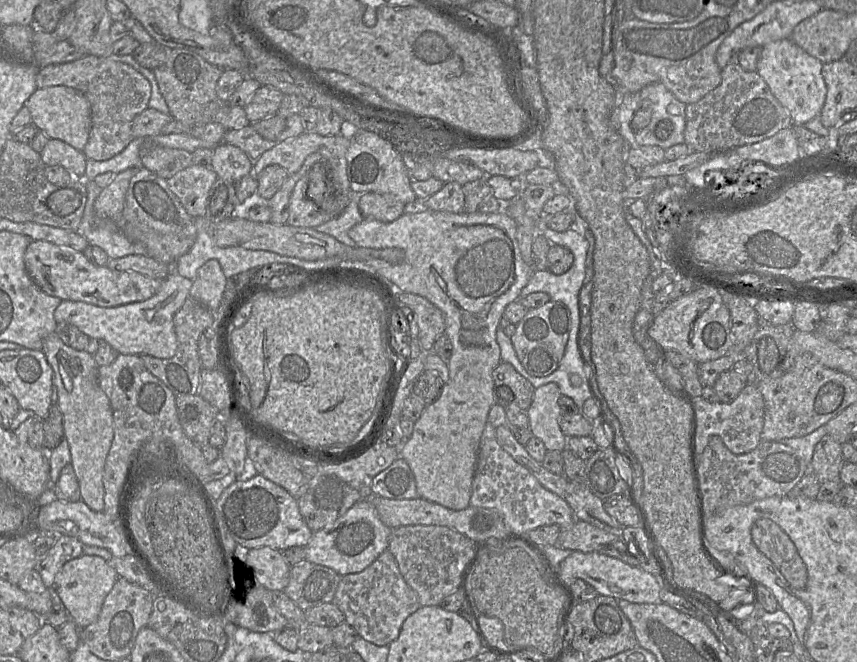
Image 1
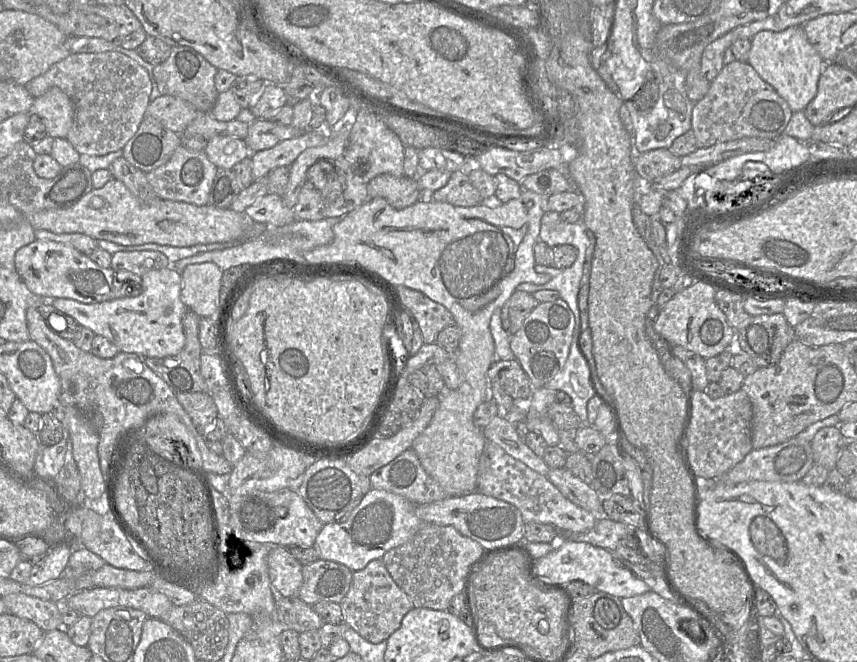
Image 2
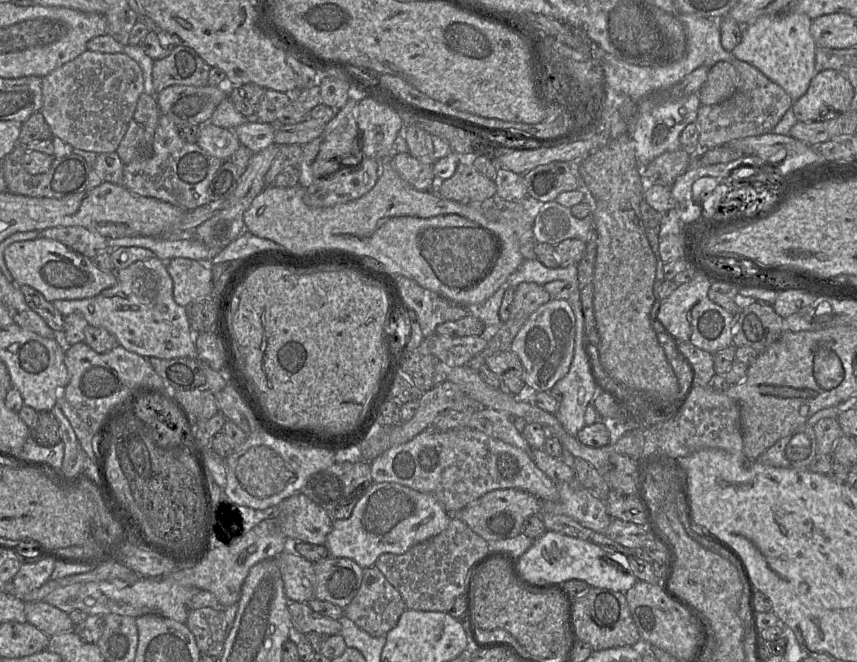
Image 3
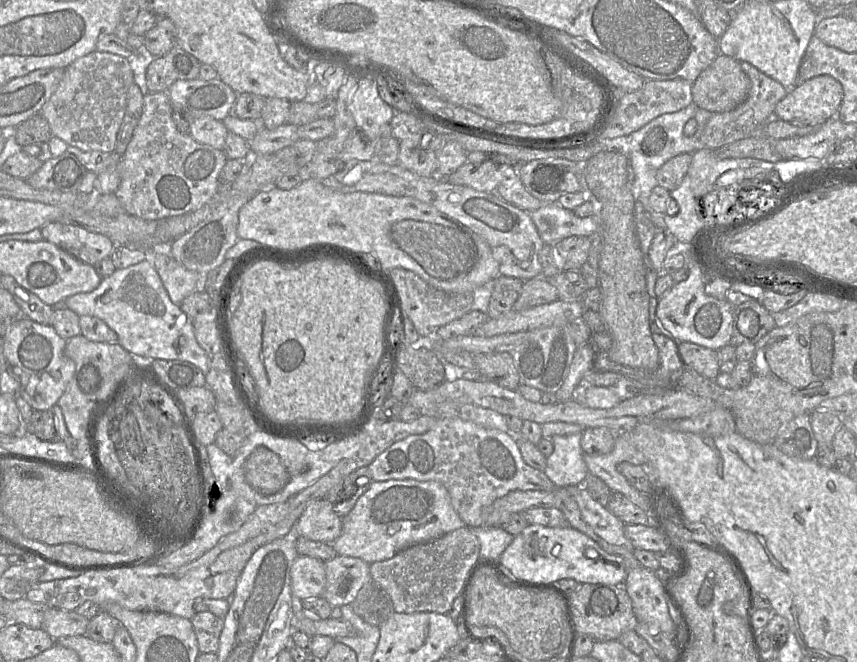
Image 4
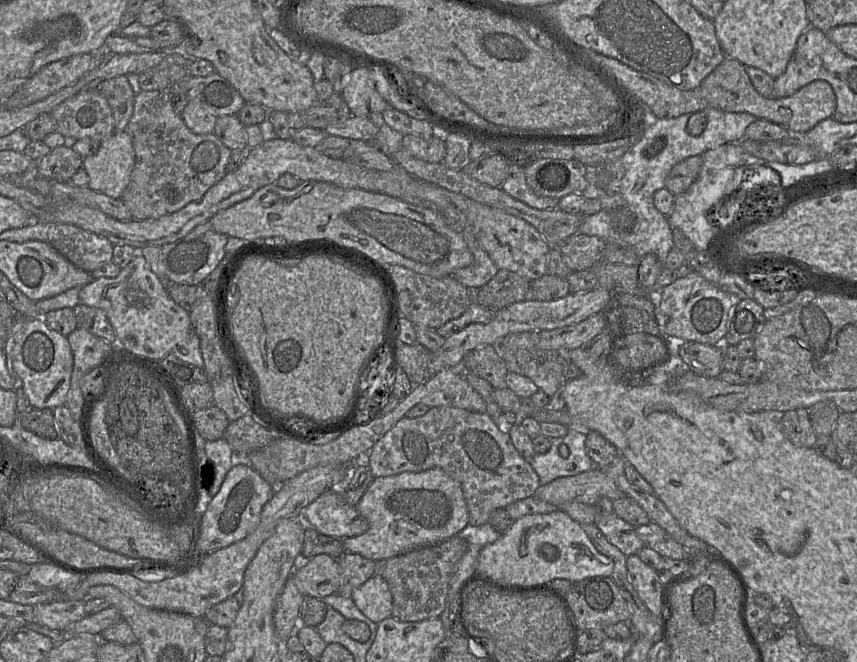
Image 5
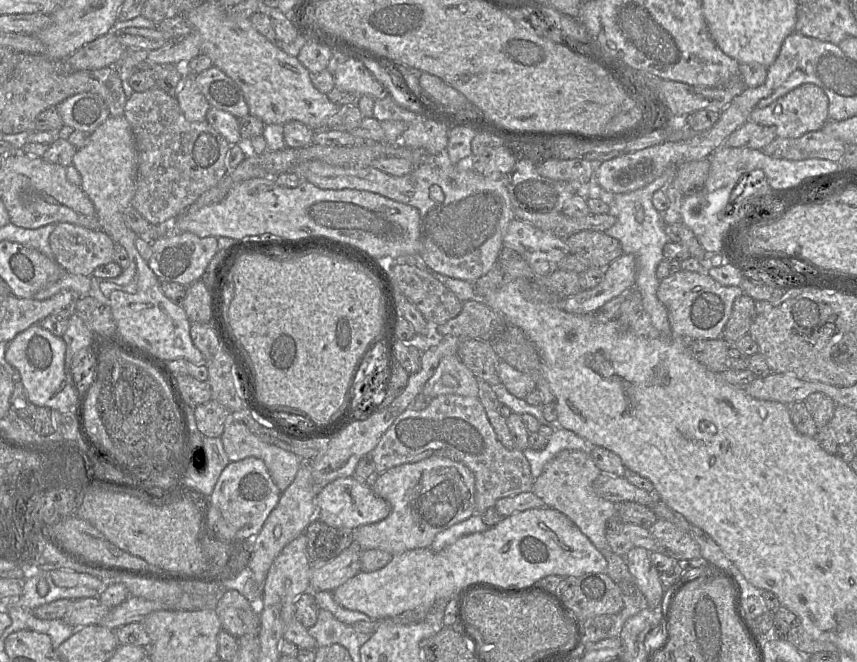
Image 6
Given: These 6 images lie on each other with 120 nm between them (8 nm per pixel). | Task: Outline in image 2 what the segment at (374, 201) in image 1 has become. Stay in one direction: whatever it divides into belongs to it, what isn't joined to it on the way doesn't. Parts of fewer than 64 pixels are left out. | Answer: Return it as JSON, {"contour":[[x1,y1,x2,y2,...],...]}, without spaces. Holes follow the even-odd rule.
{"contour":[[381,174,373,178,367,188,368,199,382,197,396,209,411,206,423,197,417,177]]}

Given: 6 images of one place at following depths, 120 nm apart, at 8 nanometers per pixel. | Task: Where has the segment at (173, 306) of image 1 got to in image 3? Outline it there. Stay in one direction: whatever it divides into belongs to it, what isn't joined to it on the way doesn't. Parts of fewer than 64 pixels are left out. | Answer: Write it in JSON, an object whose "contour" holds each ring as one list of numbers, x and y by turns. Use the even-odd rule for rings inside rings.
{"contour":[[154,257,114,271,117,277,114,286,92,298,55,300,52,302,54,307,63,316,83,315,89,325,106,329,115,336,120,346,144,358,197,359,195,334,185,307,174,300,173,281,164,261]]}

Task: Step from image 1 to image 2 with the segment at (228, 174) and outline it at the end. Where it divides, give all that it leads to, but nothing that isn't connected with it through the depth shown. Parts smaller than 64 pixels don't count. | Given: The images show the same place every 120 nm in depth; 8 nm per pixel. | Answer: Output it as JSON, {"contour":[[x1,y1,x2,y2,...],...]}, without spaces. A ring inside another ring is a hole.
{"contour":[[214,136,207,141,205,153,208,159,222,169,232,169,246,157,250,151,245,141,232,136]]}

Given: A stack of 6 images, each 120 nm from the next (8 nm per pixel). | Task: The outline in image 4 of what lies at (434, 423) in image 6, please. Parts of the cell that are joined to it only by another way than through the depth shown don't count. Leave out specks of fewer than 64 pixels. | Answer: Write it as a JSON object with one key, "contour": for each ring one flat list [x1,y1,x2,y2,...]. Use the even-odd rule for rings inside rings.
{"contour":[[460,418,438,419,435,426,426,433,411,435,394,443,369,465,369,470,374,481,414,479,440,482,447,489,453,508,467,527,481,526,484,508,510,491,553,491,557,488,543,471,524,462,517,438,510,432,484,428]]}

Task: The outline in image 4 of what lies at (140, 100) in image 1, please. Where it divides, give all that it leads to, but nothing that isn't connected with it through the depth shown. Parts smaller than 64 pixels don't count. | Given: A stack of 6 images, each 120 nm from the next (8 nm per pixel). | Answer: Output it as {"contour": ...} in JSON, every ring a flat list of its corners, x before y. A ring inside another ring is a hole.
{"contour":[[93,51,72,62,41,113,49,123,53,136,83,152,114,152,118,131,126,107,127,93,134,83,132,69,127,58]]}

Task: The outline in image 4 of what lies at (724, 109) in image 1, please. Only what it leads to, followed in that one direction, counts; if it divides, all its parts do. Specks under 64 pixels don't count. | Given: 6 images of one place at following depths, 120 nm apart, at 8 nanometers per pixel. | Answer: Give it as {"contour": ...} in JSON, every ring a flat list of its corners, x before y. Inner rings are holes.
{"contour":[[740,62,740,64,751,82,748,96,735,109,712,114,702,133,702,143,706,148,717,149,744,138,766,136,765,125,769,123,768,119,772,117,777,103,788,93,780,82,767,76,752,64,748,62]]}

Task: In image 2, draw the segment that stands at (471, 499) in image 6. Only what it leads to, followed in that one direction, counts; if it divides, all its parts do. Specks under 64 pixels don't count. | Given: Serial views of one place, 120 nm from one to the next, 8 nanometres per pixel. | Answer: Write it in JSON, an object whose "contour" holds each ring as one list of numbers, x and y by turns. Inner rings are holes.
{"contour":[[372,488,351,511,345,521,325,524,318,534,313,547,318,552,319,559,343,564,353,572,362,570,370,561,381,559,387,551,407,542,423,524,428,524,423,523,417,517,415,506,415,504,400,495]]}

